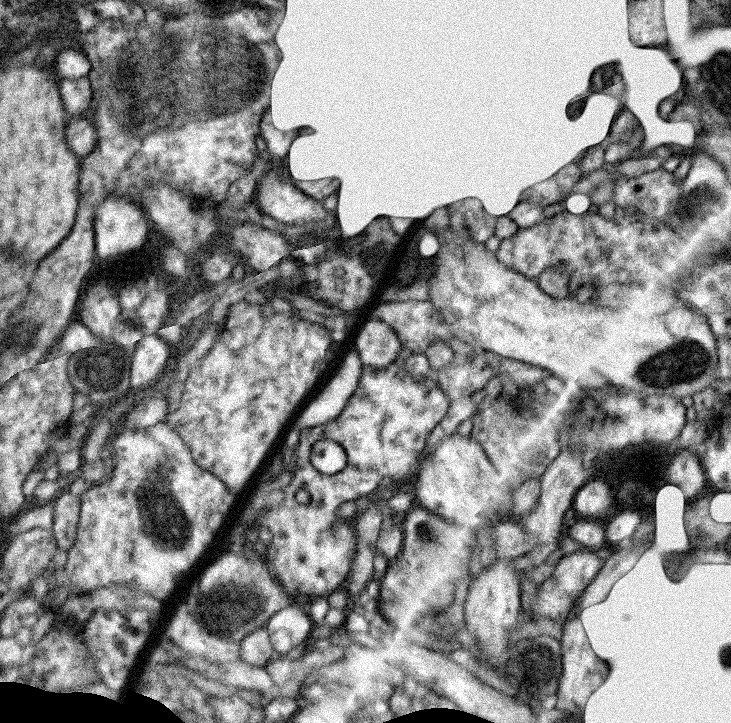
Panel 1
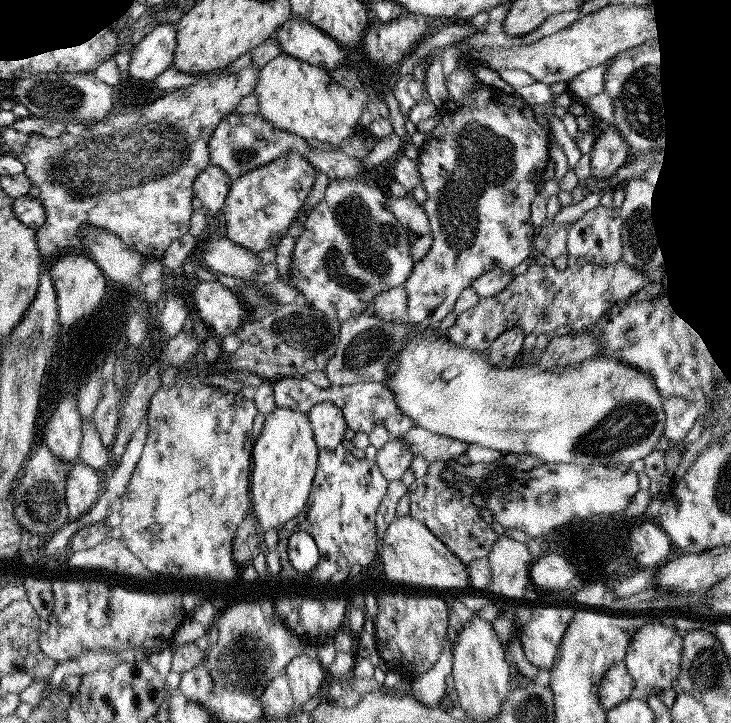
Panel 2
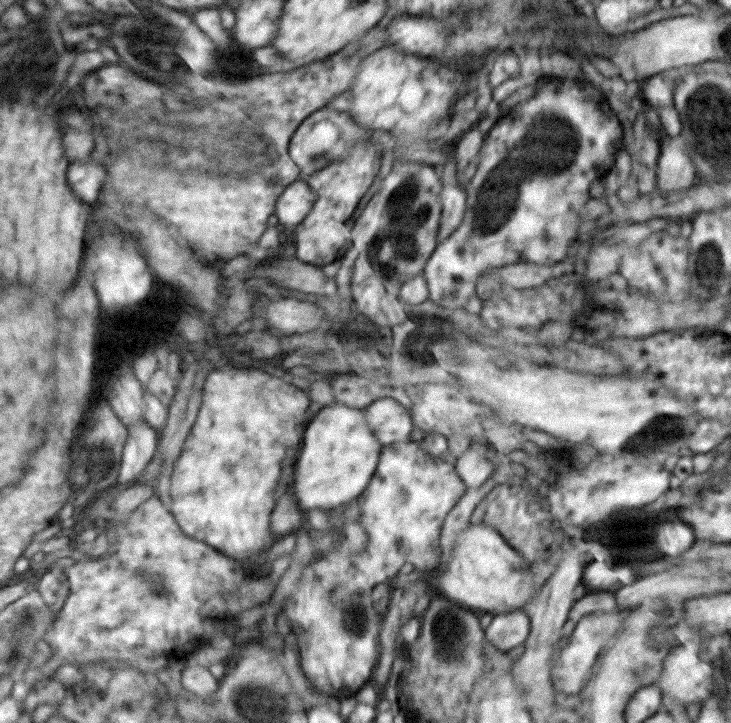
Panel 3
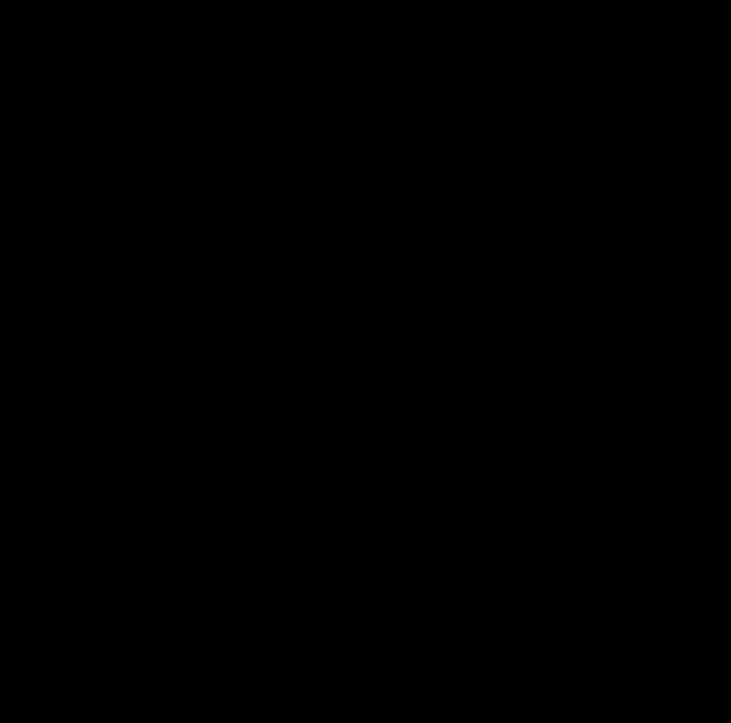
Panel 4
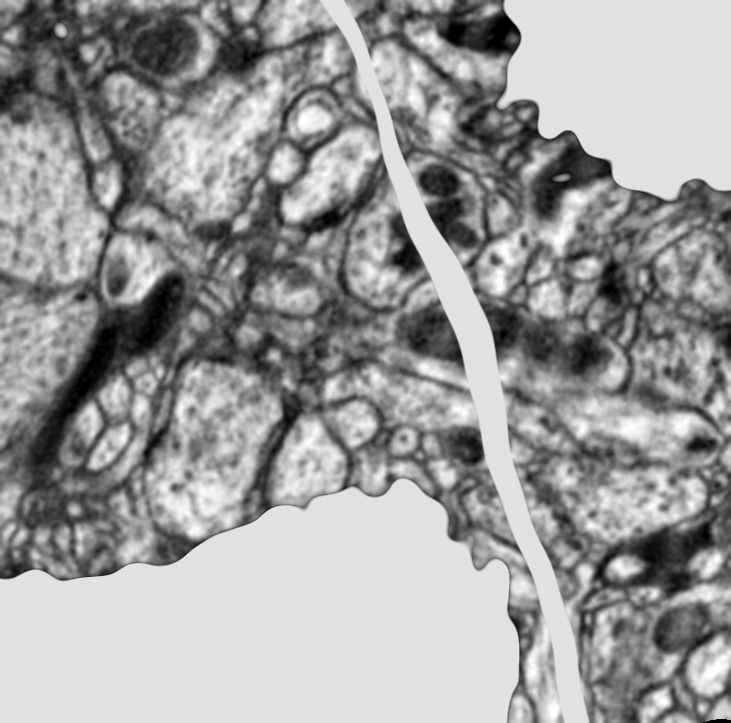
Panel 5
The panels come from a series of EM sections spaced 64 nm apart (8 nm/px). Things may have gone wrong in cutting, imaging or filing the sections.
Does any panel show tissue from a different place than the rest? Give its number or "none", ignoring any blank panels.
none

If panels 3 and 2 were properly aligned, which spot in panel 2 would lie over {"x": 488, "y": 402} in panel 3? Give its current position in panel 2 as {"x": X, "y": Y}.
{"x": 423, "y": 416}

